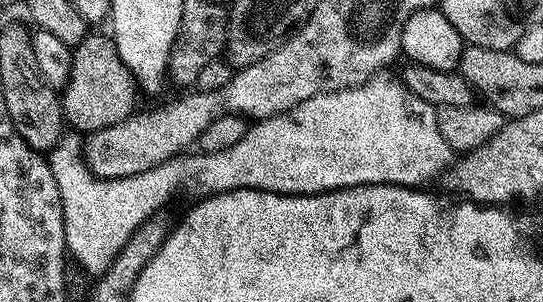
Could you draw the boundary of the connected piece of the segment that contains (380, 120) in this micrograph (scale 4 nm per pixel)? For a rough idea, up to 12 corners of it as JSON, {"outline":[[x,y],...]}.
{"outline":[[383,71],[255,120],[233,147],[95,177],[48,160],[98,278],[195,181],[206,195],[426,187],[438,109]]}

